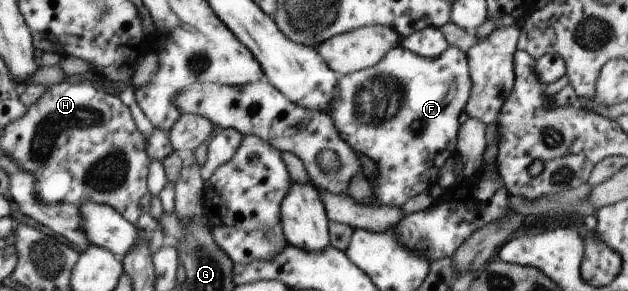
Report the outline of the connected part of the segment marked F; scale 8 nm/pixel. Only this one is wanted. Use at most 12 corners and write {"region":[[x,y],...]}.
{"region":[[400,45],[338,76],[328,116],[374,161],[372,205],[455,153],[465,56]]}

